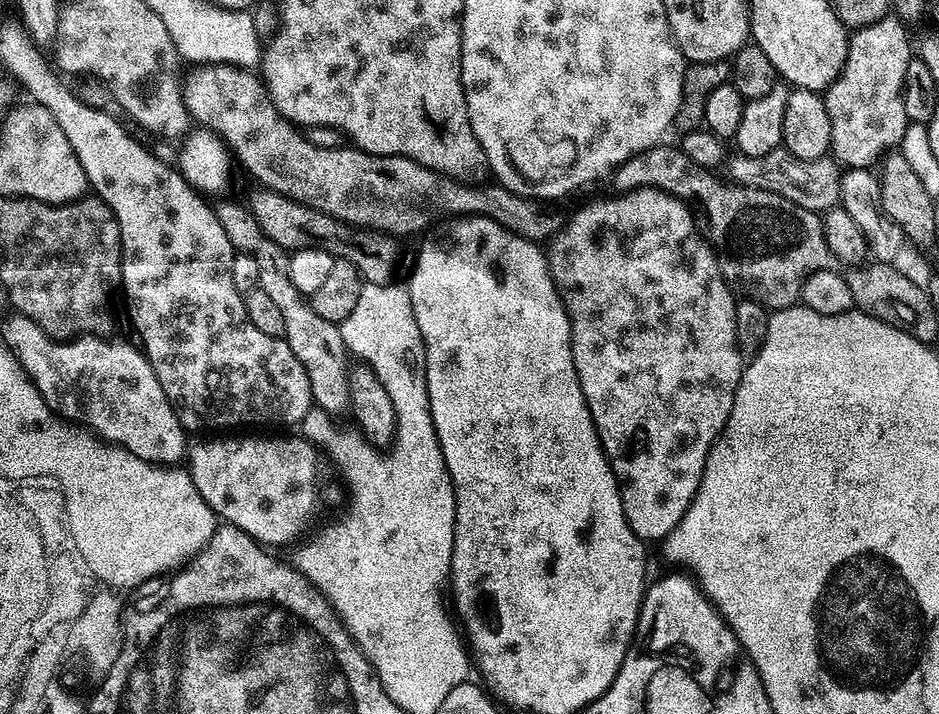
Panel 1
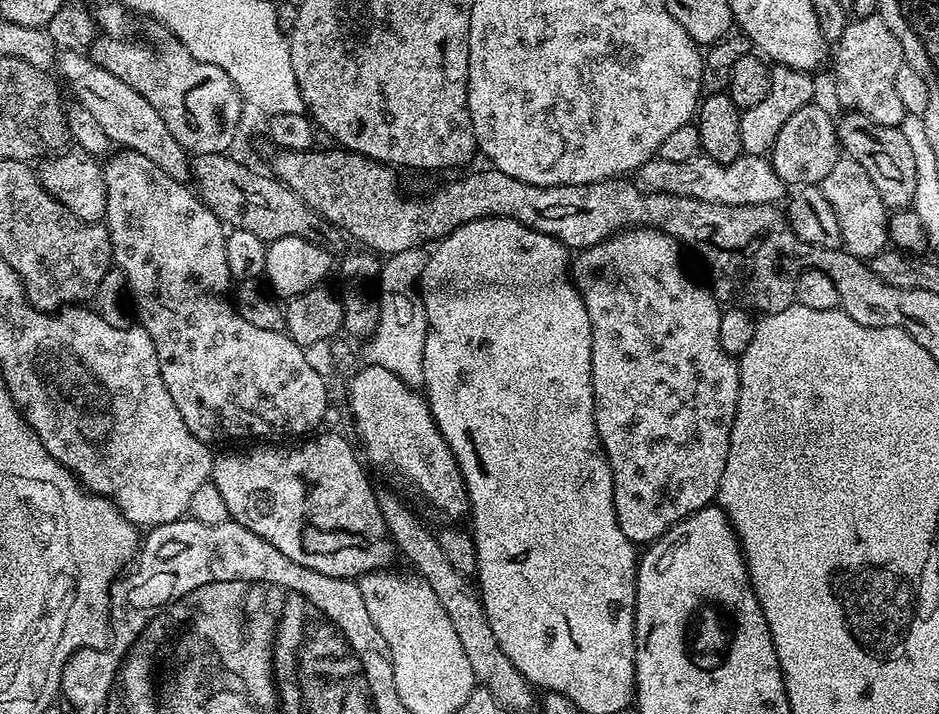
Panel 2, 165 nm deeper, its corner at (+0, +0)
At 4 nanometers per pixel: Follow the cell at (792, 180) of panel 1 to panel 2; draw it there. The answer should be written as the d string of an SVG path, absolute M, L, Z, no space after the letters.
M742 154L734 162L718 163L709 156L698 155L690 162L667 162L659 156L648 160L638 170L639 183L649 191L672 193L678 197L696 198L716 205L778 204L787 197L788 186L765 156Z

